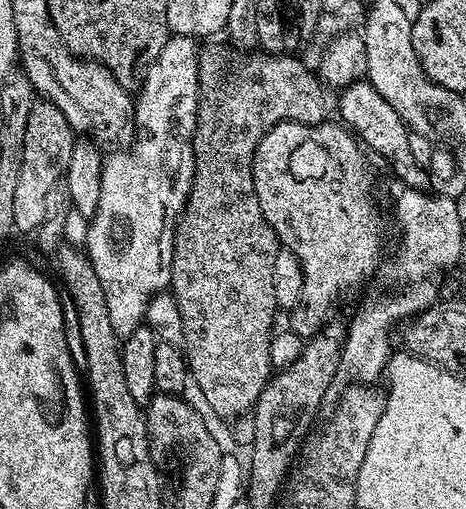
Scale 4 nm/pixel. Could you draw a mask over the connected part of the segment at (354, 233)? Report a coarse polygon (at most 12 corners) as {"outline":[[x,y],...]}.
{"outline":[[281,122],[254,153],[264,220],[304,276],[309,340],[377,275],[386,226],[345,125]]}

